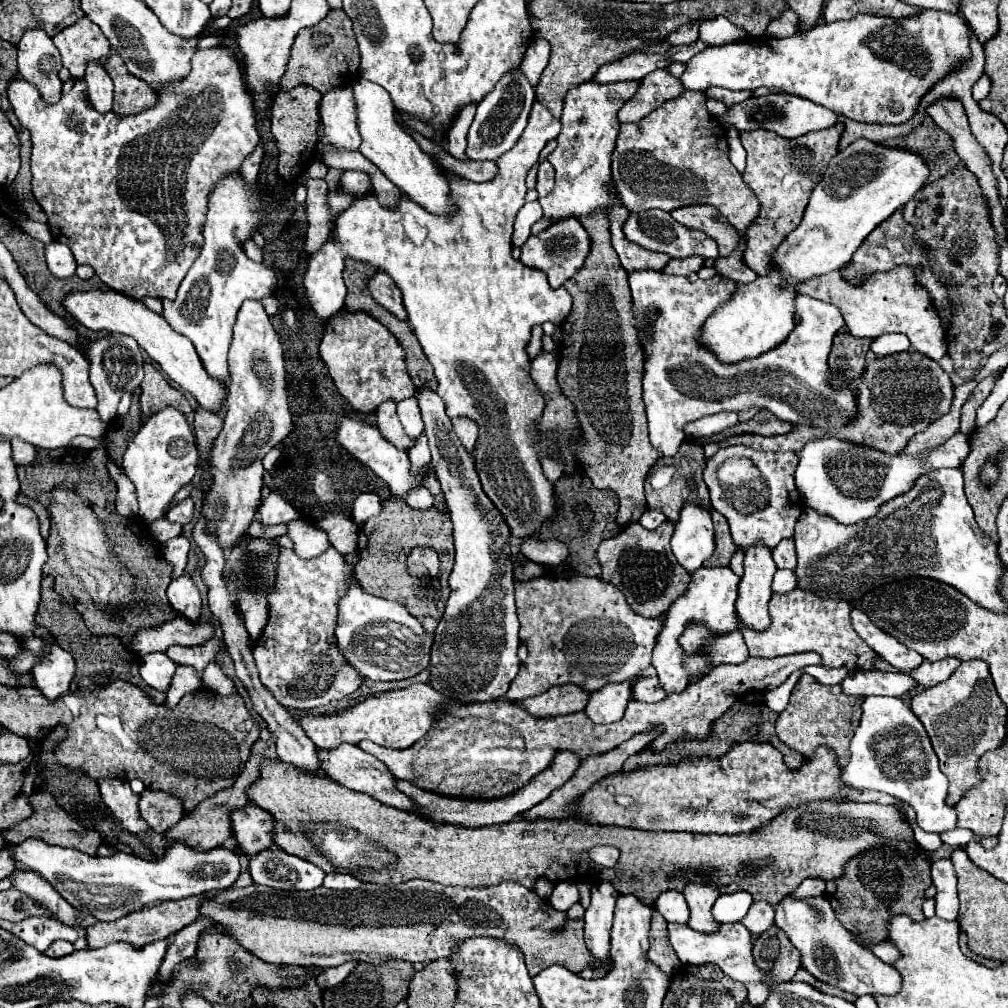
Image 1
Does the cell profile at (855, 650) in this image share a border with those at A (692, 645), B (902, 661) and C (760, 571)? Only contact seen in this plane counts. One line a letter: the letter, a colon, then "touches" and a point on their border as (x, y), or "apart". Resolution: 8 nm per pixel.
A: touches (744, 640)
B: touches (858, 634)
C: touches (769, 615)

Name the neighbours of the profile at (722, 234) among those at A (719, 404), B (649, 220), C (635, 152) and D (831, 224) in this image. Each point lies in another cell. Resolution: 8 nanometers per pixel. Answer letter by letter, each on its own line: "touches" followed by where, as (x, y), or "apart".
A: apart
B: touches (696, 230)
C: touches (723, 215)
D: apart

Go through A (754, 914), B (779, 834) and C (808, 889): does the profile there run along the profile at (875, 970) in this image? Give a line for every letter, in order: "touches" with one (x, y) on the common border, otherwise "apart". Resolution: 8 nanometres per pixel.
A: touches (774, 914)
B: touches (780, 900)
C: touches (804, 898)

